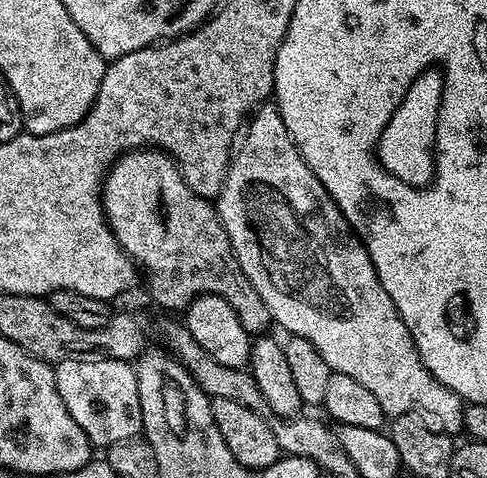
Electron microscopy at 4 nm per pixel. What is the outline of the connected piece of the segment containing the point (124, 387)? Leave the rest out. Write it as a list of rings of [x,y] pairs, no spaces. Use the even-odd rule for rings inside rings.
[[[102,355],[91,357],[70,357],[54,366],[57,379],[57,391],[77,425],[87,433],[92,446],[106,447],[122,441],[134,441],[142,434],[143,416],[141,415],[141,399],[137,395],[137,375],[135,365],[130,361],[118,361]]]

